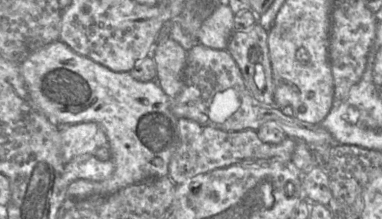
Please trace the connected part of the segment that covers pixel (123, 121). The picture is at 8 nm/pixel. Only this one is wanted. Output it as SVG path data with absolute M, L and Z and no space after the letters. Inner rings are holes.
M61 40L52 42L32 53L22 63L20 63L20 72L22 74L22 77L24 79L26 88L28 90L32 102L34 103L36 108L41 113L43 113L51 122L58 125L59 127L77 124L81 122L95 122L102 127L105 134L107 135L108 144L111 149L111 158L113 159L115 165L115 170L112 176L109 179L101 182L90 181L87 179L79 179L70 183L67 191L67 200L83 200L94 196L114 194L118 193L125 187L139 183L141 181L154 177L168 176L169 163L179 143L179 134L178 134L179 119L171 111L172 98L170 98L163 91L163 89L160 87L157 81L141 82L135 80L130 75L129 72L114 72L108 69L107 67L76 53Z

